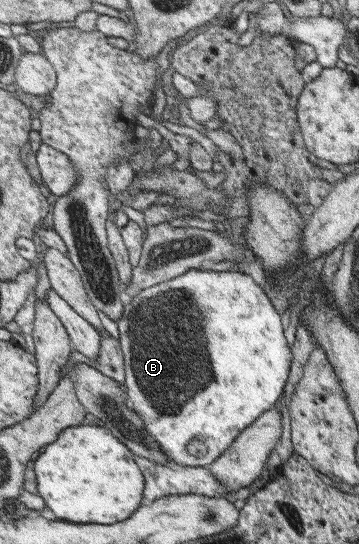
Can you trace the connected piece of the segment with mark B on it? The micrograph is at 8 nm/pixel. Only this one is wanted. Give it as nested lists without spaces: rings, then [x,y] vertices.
[[[191,269],[180,277],[141,290],[135,298],[131,299],[131,302],[126,304],[123,316],[120,317],[117,325],[120,334],[119,340],[125,355],[125,371],[127,371],[125,385],[131,407],[135,411],[141,411],[141,415],[145,419],[145,425],[147,425],[145,430],[155,437],[159,447],[163,449],[163,453],[167,453],[167,457],[179,467],[205,467],[213,460],[218,459],[219,455],[222,455],[227,446],[233,442],[235,436],[243,431],[243,428],[261,417],[275,403],[277,395],[283,389],[287,374],[289,374],[291,355],[289,355],[289,347],[287,347],[287,343],[281,335],[279,315],[273,309],[273,305],[269,305],[267,295],[263,289],[259,288],[250,277],[243,273],[235,271],[221,271],[219,273],[211,270]]]

